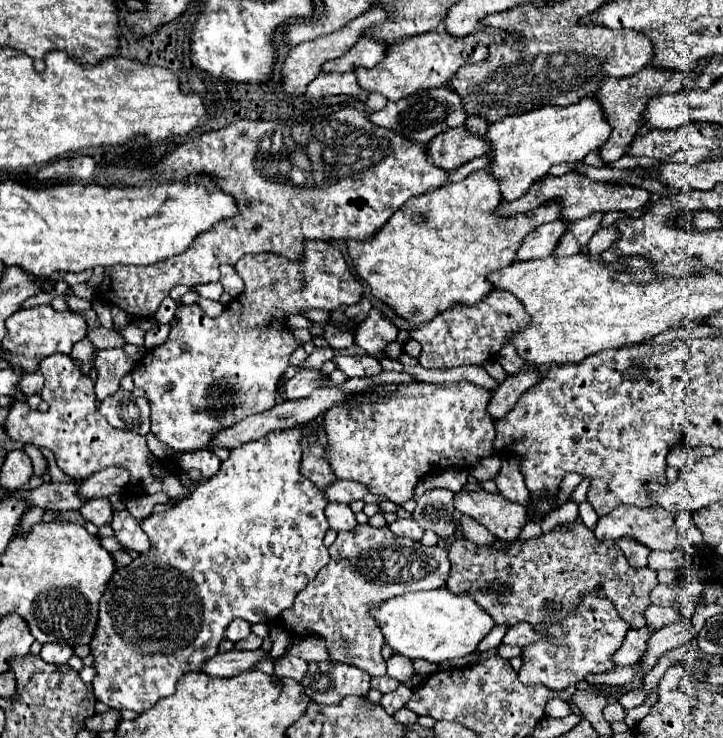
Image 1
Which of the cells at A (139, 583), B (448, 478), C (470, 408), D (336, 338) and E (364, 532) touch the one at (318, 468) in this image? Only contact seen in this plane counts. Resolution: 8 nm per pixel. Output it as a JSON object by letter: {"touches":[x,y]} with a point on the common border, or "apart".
{"A":{"touches":[301,463]},"B":"apart","C":{"touches":[328,461]},"D":"apart","E":"apart"}

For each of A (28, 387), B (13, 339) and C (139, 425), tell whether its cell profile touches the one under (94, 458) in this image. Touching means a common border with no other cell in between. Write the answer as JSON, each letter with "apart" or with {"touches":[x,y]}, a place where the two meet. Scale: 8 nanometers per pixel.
{"A":{"touches":[44,380]},"B":{"touches":[50,355]},"C":{"touches":[117,427]}}

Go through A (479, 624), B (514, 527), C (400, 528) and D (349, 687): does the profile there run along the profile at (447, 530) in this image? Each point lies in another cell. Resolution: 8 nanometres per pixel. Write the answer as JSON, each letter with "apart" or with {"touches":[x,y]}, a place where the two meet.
{"A":"apart","B":{"touches":[453,502]},"C":{"touches":[418,524]},"D":"apart"}

